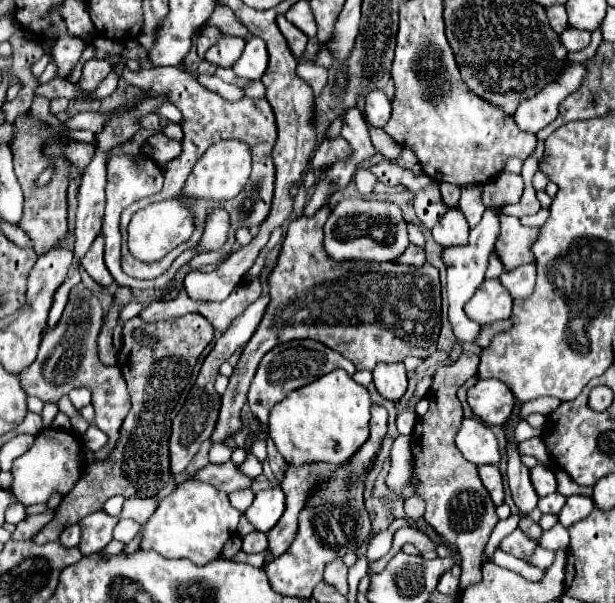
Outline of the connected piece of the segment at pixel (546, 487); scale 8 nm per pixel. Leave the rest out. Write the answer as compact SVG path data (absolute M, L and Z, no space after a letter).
M537 464L537 466L533 466L529 472L531 472L533 488L535 488L535 492L537 492L539 496L547 496L547 494L553 494L553 492L557 490L555 474L553 474L549 468Z

